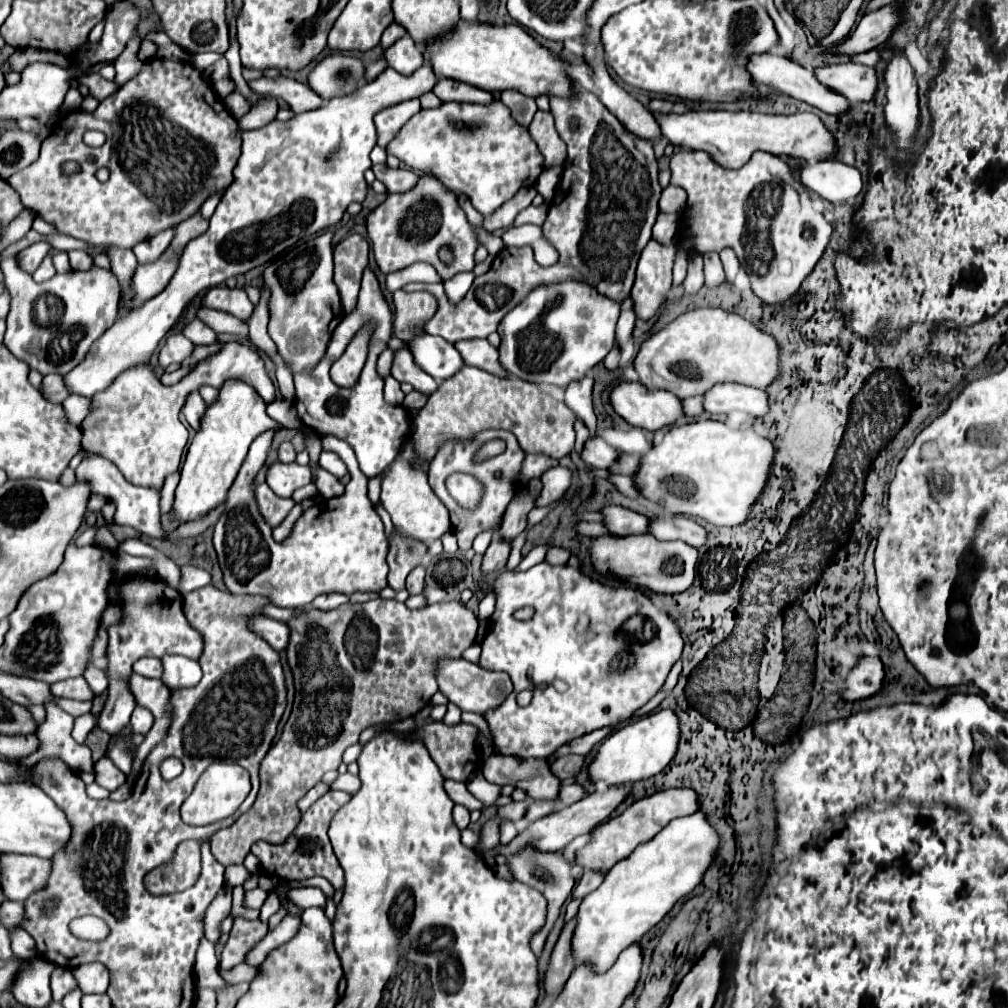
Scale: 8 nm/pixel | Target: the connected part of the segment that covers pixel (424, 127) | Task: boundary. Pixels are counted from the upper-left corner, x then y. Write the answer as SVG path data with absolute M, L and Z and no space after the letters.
M494 99L492 103L478 105L478 103L442 103L434 109L420 109L402 131L394 137L394 143L386 149L390 155L396 155L408 167L416 171L430 171L438 177L450 191L456 195L466 195L484 217L494 213L502 203L512 199L520 187L532 185L534 179L544 171L544 155L540 153L538 145L528 133L528 127L514 121L510 109L500 101Z

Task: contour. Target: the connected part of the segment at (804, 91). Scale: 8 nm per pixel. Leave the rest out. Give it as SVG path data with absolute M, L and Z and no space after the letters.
M762 53L762 55L750 55L748 63L746 63L746 71L750 73L750 77L760 83L760 85L770 85L772 89L778 89L794 99L800 99L804 103L810 103L814 107L818 107L824 113L830 115L842 115L850 109L850 103L846 99L842 99L842 95L838 95L836 91L830 91L828 87L822 87L822 83L818 83L814 79L814 73L786 57L778 57L772 53Z

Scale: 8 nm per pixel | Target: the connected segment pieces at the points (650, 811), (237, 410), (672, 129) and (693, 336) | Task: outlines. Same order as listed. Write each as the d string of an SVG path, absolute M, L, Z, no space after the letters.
M666 789L660 793L654 793L650 797L644 797L636 803L632 803L622 815L616 815L608 819L606 823L598 825L592 831L590 841L576 851L576 865L590 871L608 873L620 859L628 857L640 843L646 843L652 839L658 831L662 831L672 819L692 815L698 811L698 797L690 789Z
M228 379L222 383L218 399L206 407L206 413L200 419L200 429L190 443L180 483L176 489L176 501L172 515L180 521L194 521L204 517L210 509L226 501L226 493L234 483L242 461L248 453L250 443L262 433L274 427L272 419L266 415L266 403L242 379Z
M686 111L680 115L674 113L654 113L656 123L660 125L662 135L678 147L684 149L702 149L712 155L716 163L726 169L738 169L754 151L766 151L772 155L790 155L804 161L814 161L824 155L832 159L836 149L832 133L824 127L818 115L814 113L796 113L796 115L762 115L762 113L730 113L730 111Z
M692 309L676 317L672 323L664 325L658 333L650 335L634 359L634 369L640 377L640 383L648 389L664 389L676 397L702 395L710 383L742 383L750 387L764 389L778 375L778 345L774 339L758 331L750 321L742 319L736 313L726 313L724 309Z

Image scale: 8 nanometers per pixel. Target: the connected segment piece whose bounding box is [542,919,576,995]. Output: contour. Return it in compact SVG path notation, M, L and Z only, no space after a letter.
M572 919L564 927L564 931L562 931L552 955L550 955L548 969L542 977L542 987L544 987L546 995L560 993L560 989L564 987L564 983L568 981L568 977L574 969L574 959L572 959L572 949L570 949L570 939L572 939L574 927L576 927L576 919Z

